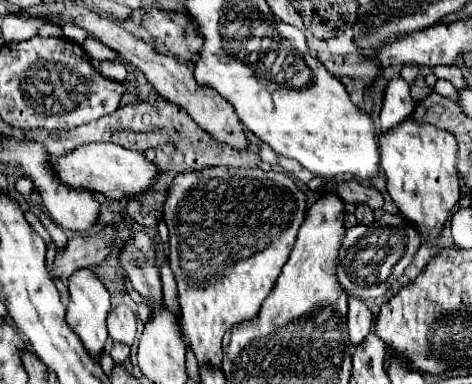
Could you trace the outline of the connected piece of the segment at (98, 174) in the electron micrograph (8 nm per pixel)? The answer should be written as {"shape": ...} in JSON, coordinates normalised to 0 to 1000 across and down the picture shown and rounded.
{"shape":[[[189,372],[133,409],[112,414],[117,461],[142,487],[180,487],[189,497],[214,497],[227,513],[261,513],[299,503],[324,487],[324,466],[333,456],[333,435],[307,414],[303,398],[261,388],[244,372]]]}

